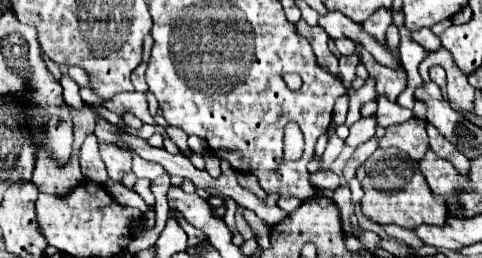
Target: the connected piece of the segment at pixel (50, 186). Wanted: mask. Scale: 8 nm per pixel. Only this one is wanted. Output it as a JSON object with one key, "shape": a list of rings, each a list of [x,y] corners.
{"shape":[[[38,146],[34,154],[35,168],[31,181],[45,194],[65,196],[67,192],[71,192],[81,182],[81,170],[79,170],[77,154],[69,160],[69,164],[65,168],[57,168],[55,161],[44,159],[49,157],[49,154],[46,146]]]}

